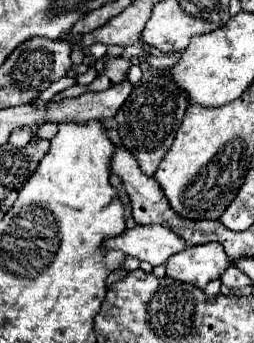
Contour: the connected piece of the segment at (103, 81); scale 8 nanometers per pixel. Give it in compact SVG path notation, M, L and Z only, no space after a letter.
M102 57L104 61L104 71L98 73L98 77L90 85L74 85L70 89L62 91L62 97L76 97L82 95L84 91L104 91L110 85L122 83L128 79L128 69L130 69L130 59L126 57Z

